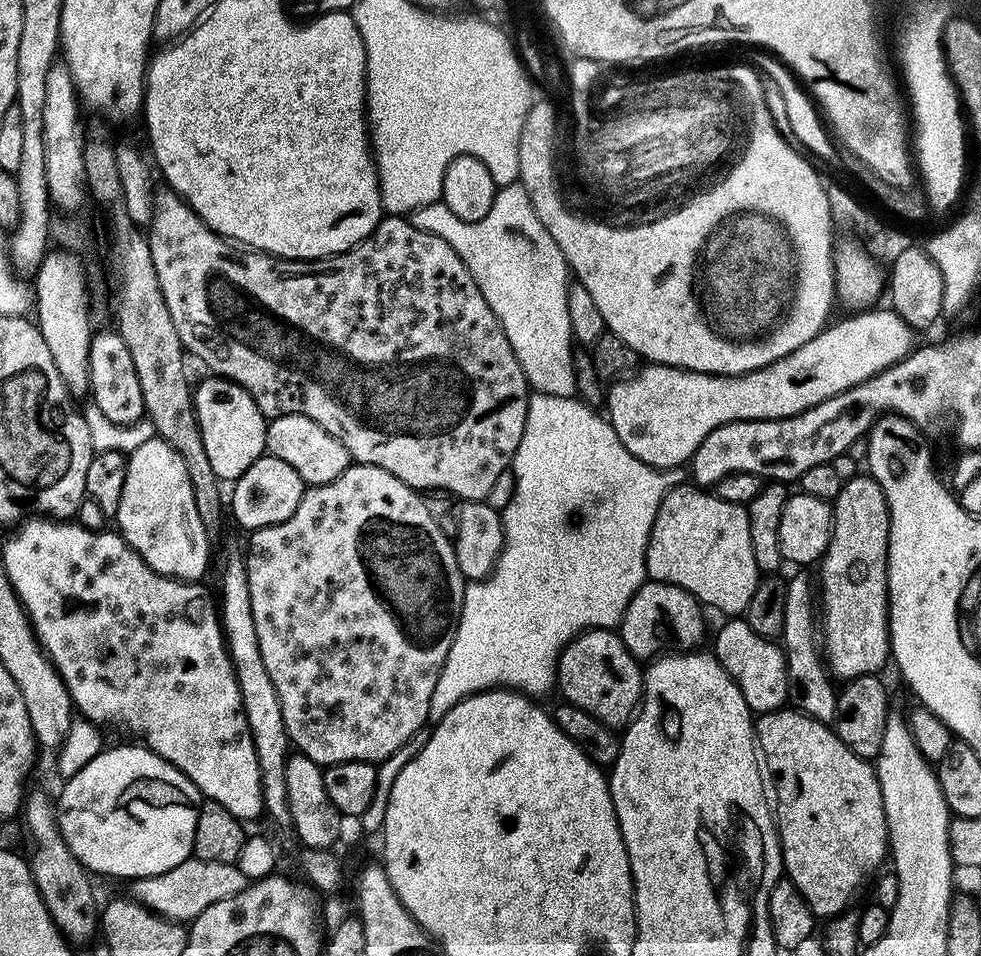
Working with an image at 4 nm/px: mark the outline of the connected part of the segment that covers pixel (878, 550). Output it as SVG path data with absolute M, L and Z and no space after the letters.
M857 474L844 481L842 490L836 495L832 504L832 533L828 549L824 552L824 559L819 561L820 580L818 576L818 632L822 637L822 655L826 661L826 667L837 681L847 682L859 676L871 676L879 673L880 667L890 660L890 641L888 638L888 531L890 530L890 518L888 517L888 503L882 486L873 476Z

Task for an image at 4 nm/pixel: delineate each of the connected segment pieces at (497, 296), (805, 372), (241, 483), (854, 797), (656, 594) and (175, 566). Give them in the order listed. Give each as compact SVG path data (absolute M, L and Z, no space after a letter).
M517 182L515 184L505 184L497 191L496 196L490 201L491 211L496 212L508 212L501 220L492 220L489 224L476 224L473 228L468 228L467 219L456 216L452 211L444 205L443 202L437 202L435 204L427 204L421 208L416 209L411 213L410 219L412 225L418 230L426 230L427 232L433 232L442 237L446 242L450 242L450 246L453 250L462 257L463 260L469 262L475 261L476 252L472 247L477 244L478 247L484 248L484 280L482 276L482 287L484 290L484 296L488 299L488 307L492 309L492 313L500 320L502 330L506 334L506 338L510 342L510 346L514 350L514 354L518 358L518 362L522 366L524 376L528 380L529 387L535 392L544 394L550 394L552 397L573 397L576 393L576 372L573 370L573 358L572 353L574 351L574 339L571 328L571 320L569 318L569 310L567 306L567 290L570 283L570 269L568 263L565 262L565 256L562 254L562 250L558 249L558 244L554 242L549 234L549 231L542 226L541 220L538 218L536 211L533 209L530 198L528 197L528 191L524 189L523 184Z
M869 310L845 315L845 320L840 320L837 324L829 323L817 336L810 338L810 342L798 346L798 350L778 358L765 368L741 376L717 376L711 372L692 372L689 368L649 363L644 366L648 368L641 367L635 374L617 379L609 387L613 388L608 392L607 419L618 434L622 446L626 446L626 450L630 450L634 458L649 464L651 468L679 469L683 460L684 463L691 461L698 446L702 446L706 434L718 430L718 426L726 426L735 420L781 420L787 416L797 416L807 408L818 406L818 402L826 402L826 398L858 386L903 360L913 351L914 329L898 313L891 310L880 311Z
M265 454L260 456L231 485L232 488L232 516L247 530L265 528L286 522L294 510L298 510L298 502L302 502L302 494L305 490L303 478L282 458Z
M792 706L775 708L773 712L759 713L754 720L754 739L758 755L762 761L763 771L770 777L770 792L774 797L774 819L776 831L780 833L780 853L784 859L784 872L787 879L791 880L792 885L808 899L808 905L813 916L817 918L831 918L849 911L851 904L848 903L855 898L856 891L868 879L871 881L877 875L876 867L883 862L884 856L886 860L890 852L888 847L888 823L886 822L882 790L876 777L875 767L869 761L862 759L858 754L854 754L854 750L850 750L850 746L846 746L846 742L842 742L842 738L838 738L838 734L829 725L823 724L821 720L810 718L805 712L801 712Z
M649 579L630 598L628 609L622 614L618 631L626 650L641 662L667 653L669 650L692 650L704 636L702 605L686 590L661 580Z
M153 438L142 442L138 450L127 453L126 482L122 485L122 500L114 517L115 527L125 542L158 574L172 576L175 580L201 579L200 575L208 568L210 545L202 519L198 516L194 490L191 489L190 474L186 462L164 440Z

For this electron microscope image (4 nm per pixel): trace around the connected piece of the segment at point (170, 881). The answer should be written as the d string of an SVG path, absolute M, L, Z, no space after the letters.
M190 858L157 876L142 876L131 881L130 896L157 916L163 916L165 920L191 922L198 914L202 914L202 910L238 894L243 888L247 888L249 883L242 870L238 870L235 864Z

